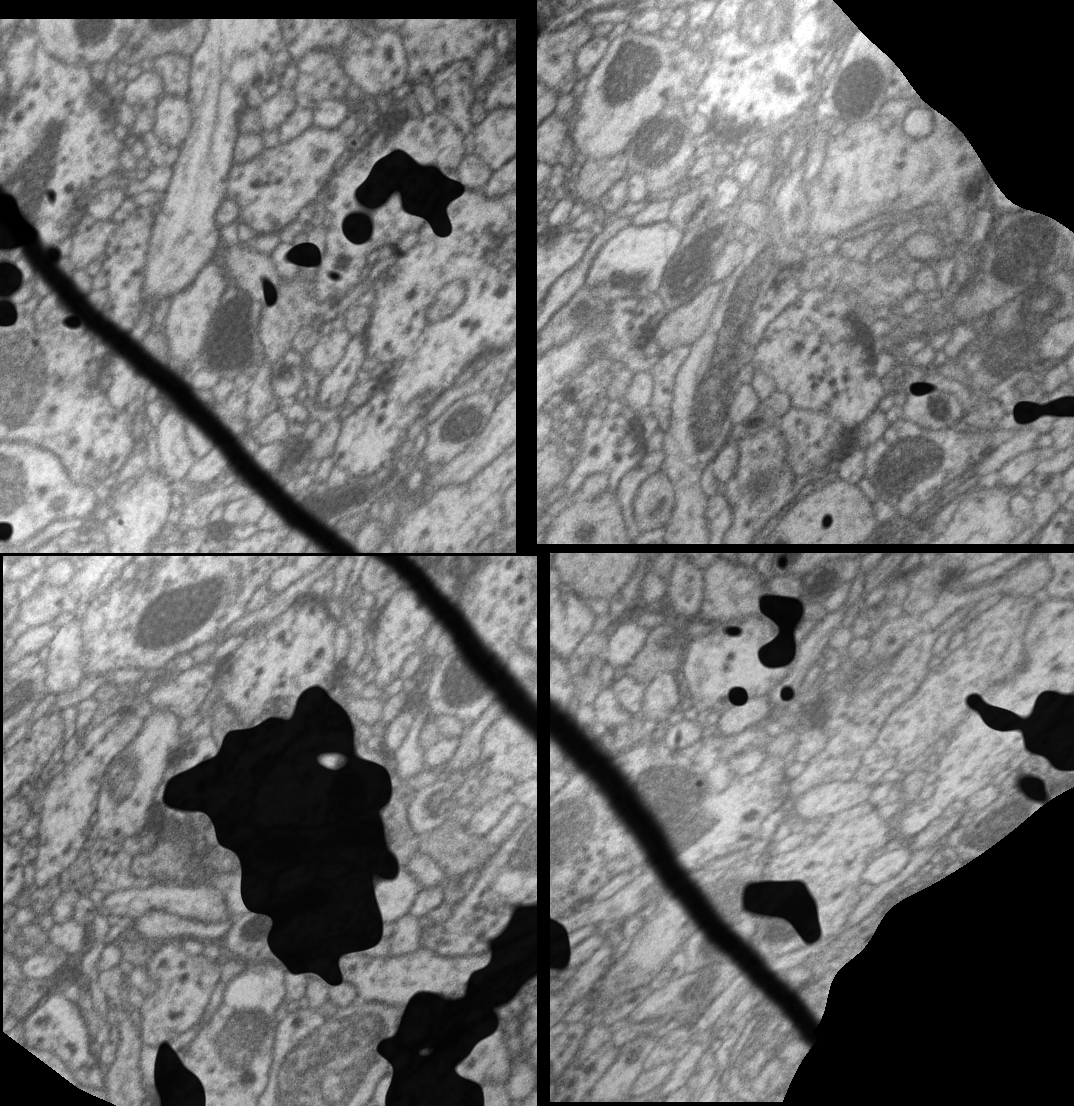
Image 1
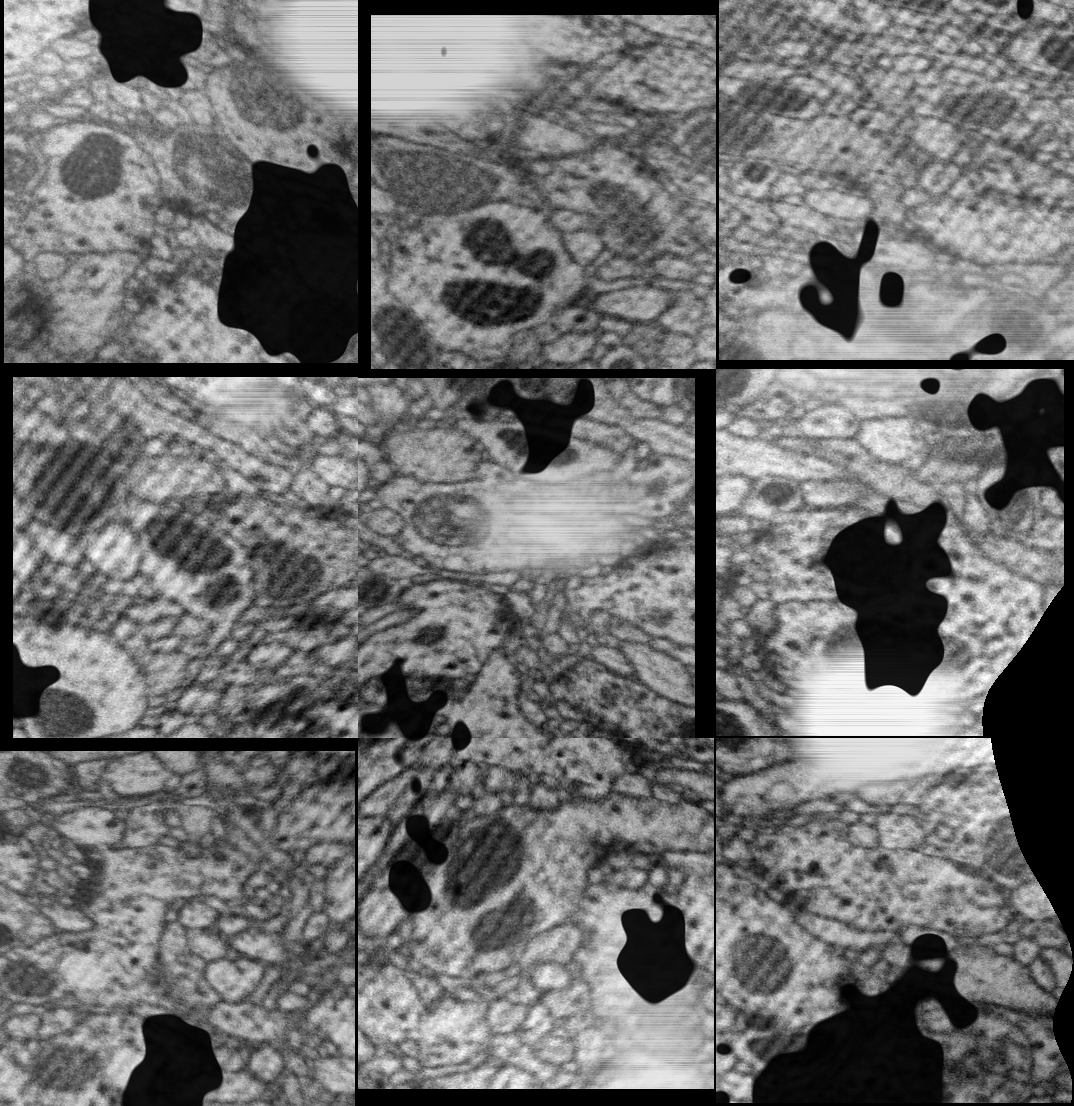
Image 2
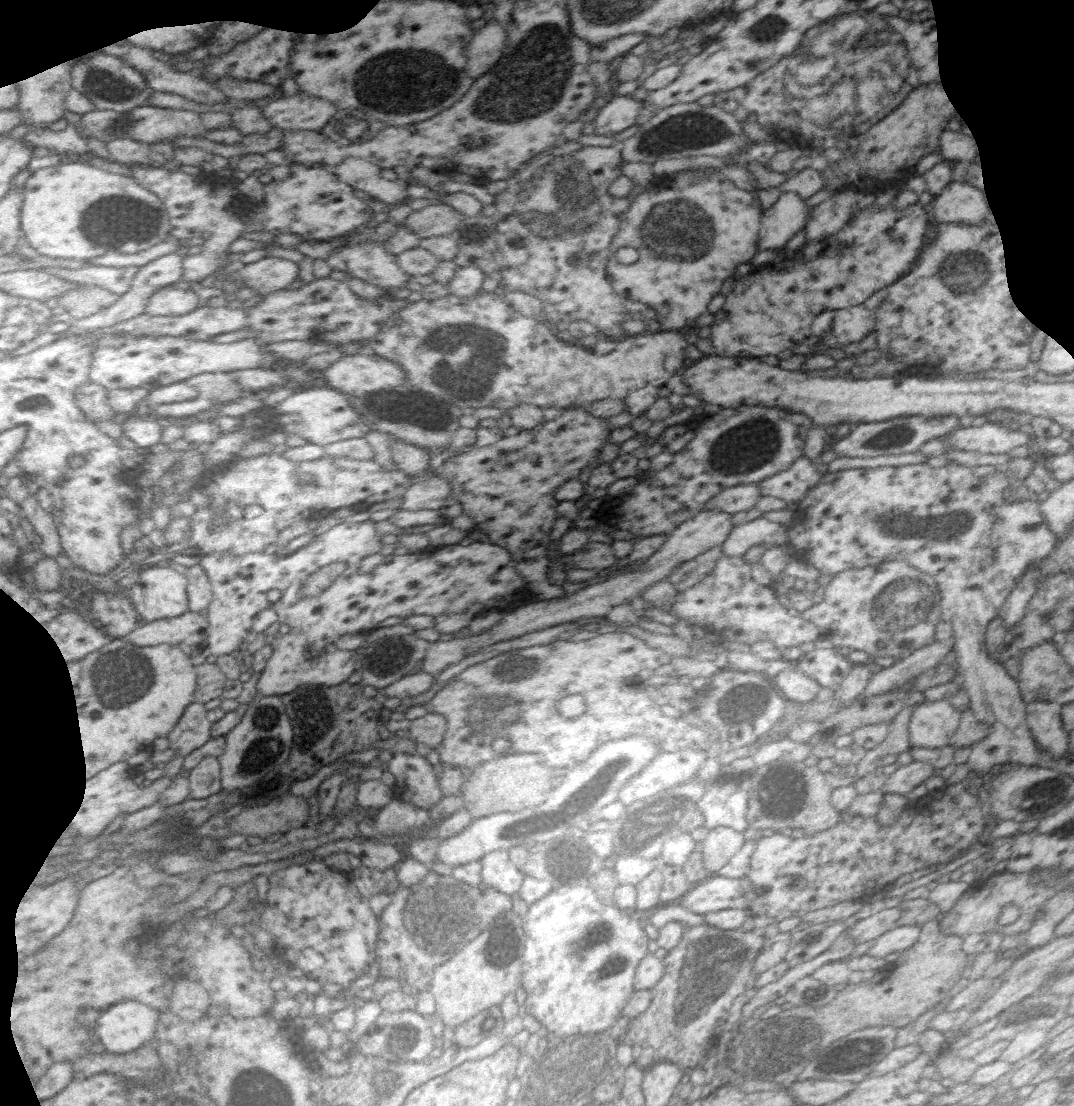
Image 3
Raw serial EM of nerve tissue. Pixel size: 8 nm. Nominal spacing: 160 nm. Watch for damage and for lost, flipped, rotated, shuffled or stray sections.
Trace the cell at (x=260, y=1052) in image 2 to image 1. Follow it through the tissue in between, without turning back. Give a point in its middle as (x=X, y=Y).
(x=172, y=121)

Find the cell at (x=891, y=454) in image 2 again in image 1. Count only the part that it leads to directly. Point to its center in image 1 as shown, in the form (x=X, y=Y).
(x=391, y=896)

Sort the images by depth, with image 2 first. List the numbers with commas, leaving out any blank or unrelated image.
2, 3, 1

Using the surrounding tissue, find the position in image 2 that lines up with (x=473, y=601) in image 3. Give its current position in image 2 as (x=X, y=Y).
(x=460, y=620)

